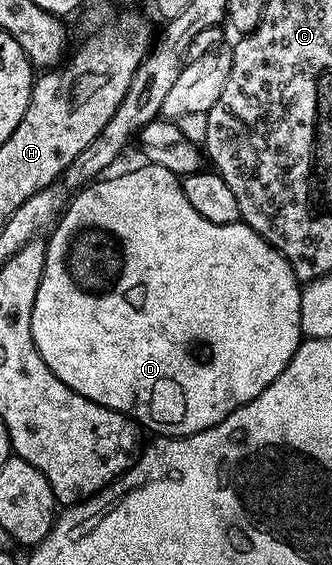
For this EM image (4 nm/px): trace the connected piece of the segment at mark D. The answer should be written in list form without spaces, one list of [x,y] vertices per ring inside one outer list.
[[[147,163],[141,166],[141,169],[132,169],[117,177],[97,179],[91,185],[85,185],[69,200],[60,214],[60,220],[51,230],[52,238],[46,241],[46,267],[38,287],[38,299],[34,299],[32,308],[32,334],[46,367],[50,367],[50,371],[54,371],[54,375],[58,375],[58,379],[62,379],[62,383],[66,383],[66,387],[78,395],[102,407],[125,413],[137,426],[144,428],[145,425],[150,432],[156,433],[152,435],[189,437],[192,433],[201,433],[222,423],[235,409],[250,404],[254,398],[262,395],[262,391],[266,391],[266,387],[270,387],[270,383],[282,375],[302,340],[302,285],[296,280],[288,260],[262,235],[243,223],[210,223],[210,219],[198,215],[198,211],[190,207],[190,199],[186,199],[181,178],[177,174],[166,171],[166,167]]]

